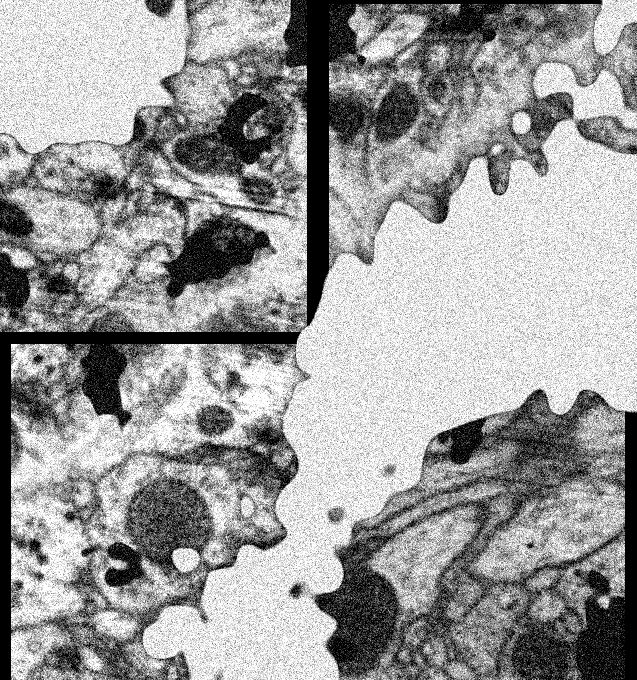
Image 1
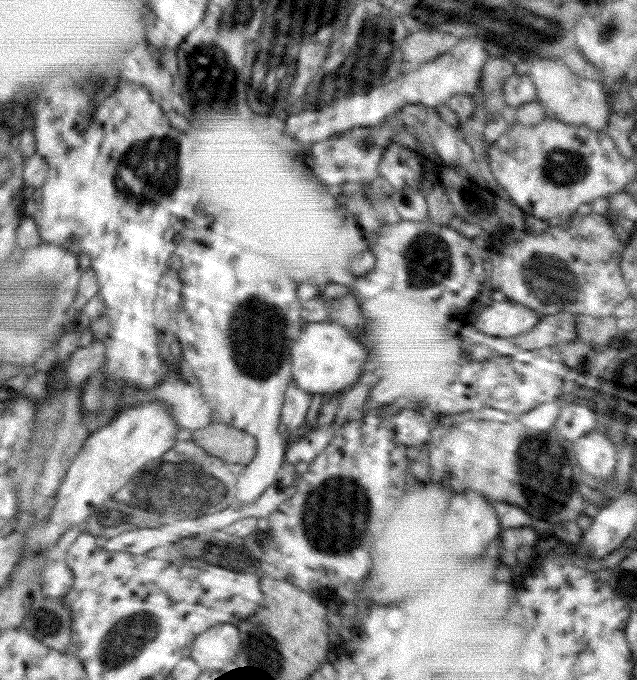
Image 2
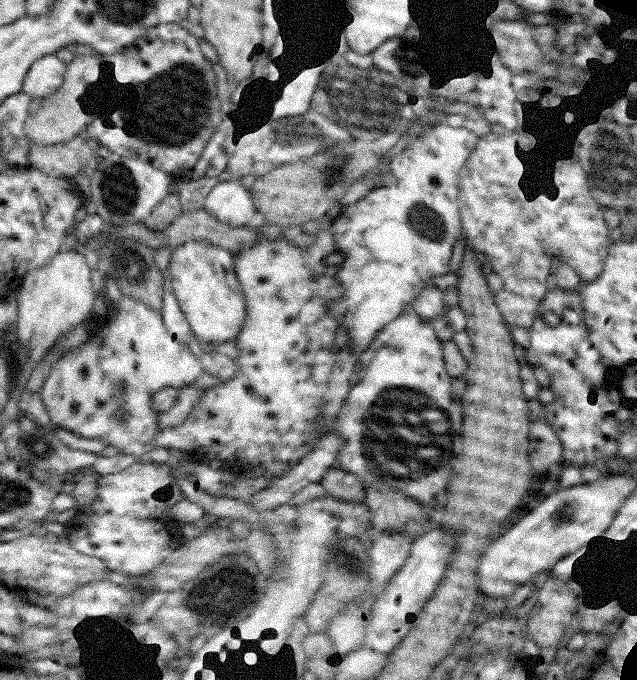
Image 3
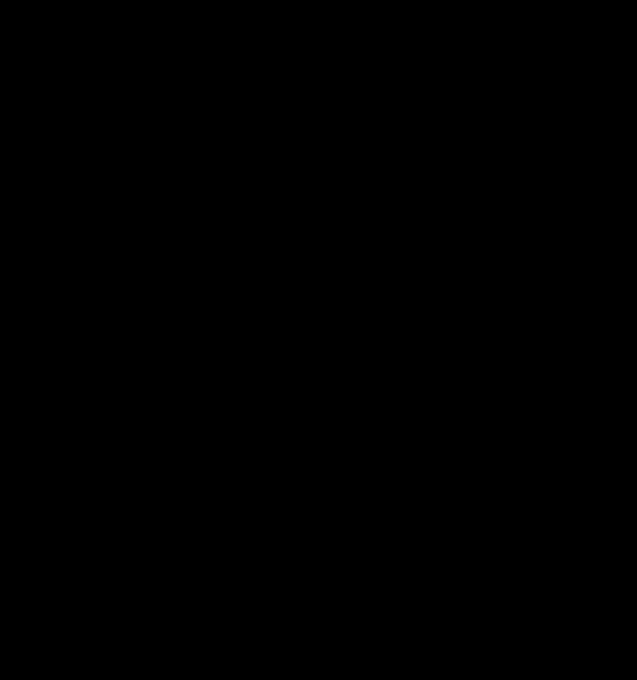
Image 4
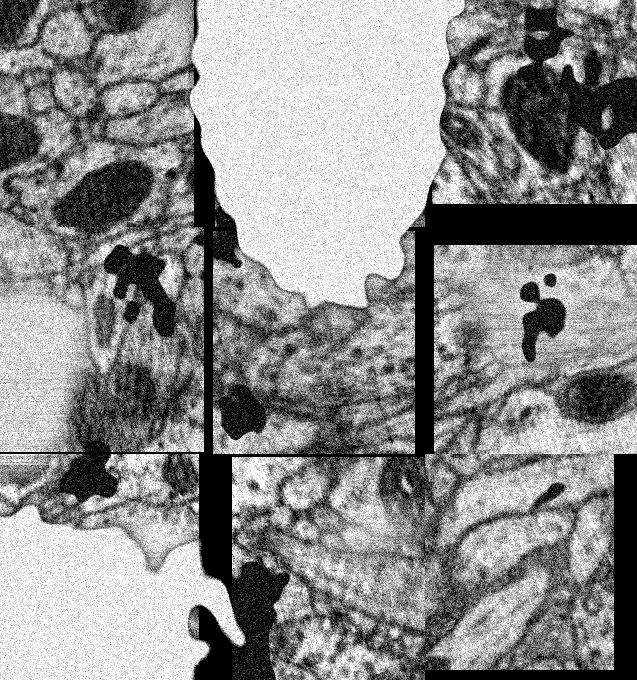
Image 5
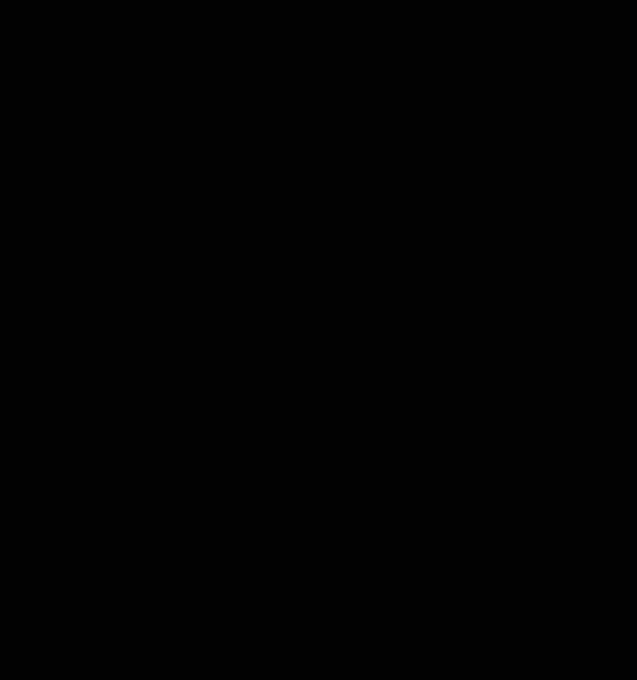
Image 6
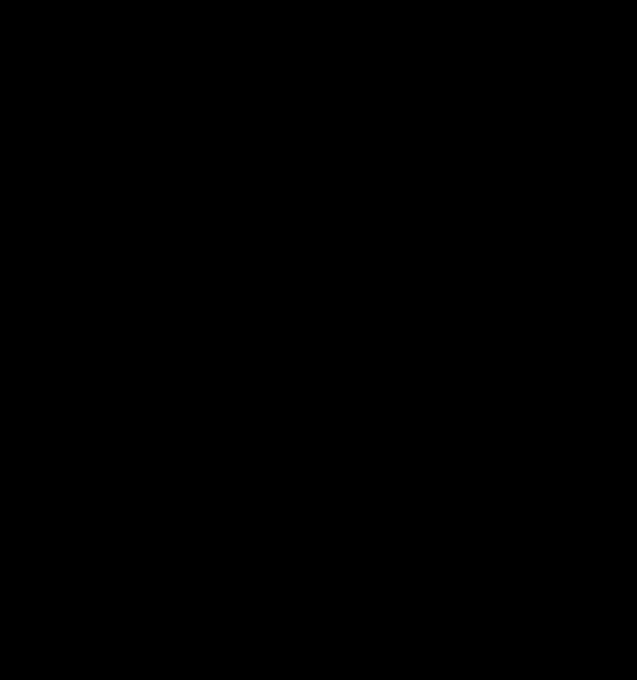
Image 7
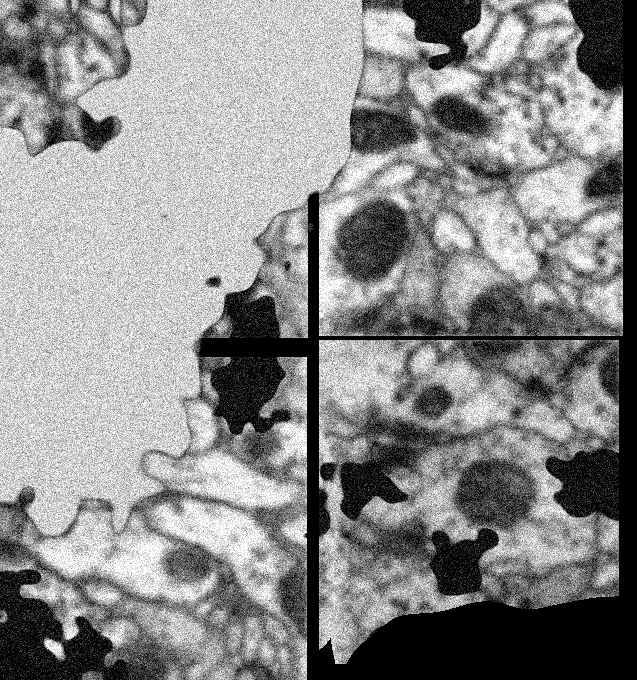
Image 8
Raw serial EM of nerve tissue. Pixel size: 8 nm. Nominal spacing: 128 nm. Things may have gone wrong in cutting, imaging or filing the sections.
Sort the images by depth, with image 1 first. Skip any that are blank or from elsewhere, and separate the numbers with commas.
1, 8, 5, 3, 2

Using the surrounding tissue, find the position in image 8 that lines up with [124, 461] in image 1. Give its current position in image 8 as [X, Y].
[527, 428]

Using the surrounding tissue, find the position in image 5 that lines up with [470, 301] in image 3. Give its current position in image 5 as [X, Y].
[288, 540]

